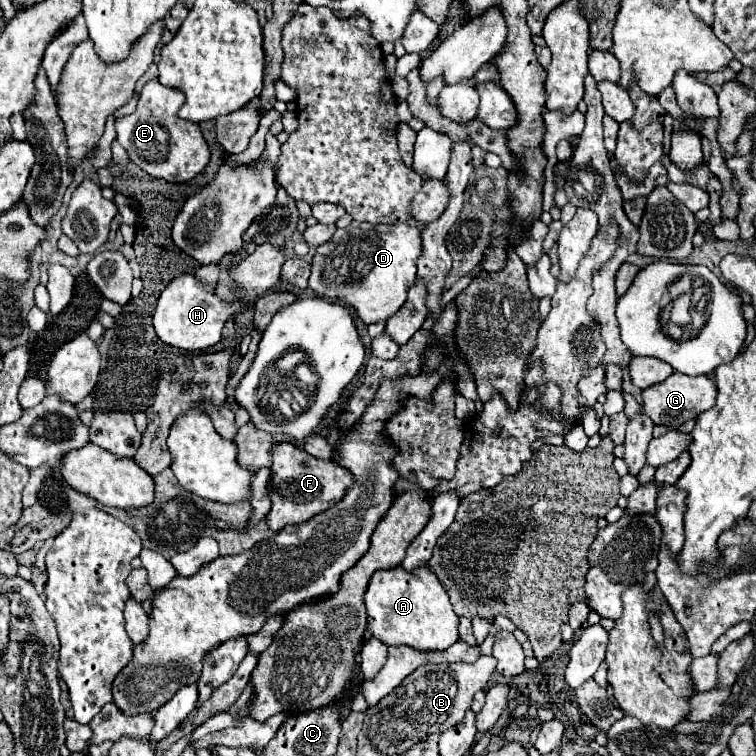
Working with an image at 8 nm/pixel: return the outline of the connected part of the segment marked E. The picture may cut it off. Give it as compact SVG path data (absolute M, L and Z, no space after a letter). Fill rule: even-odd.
M151 79L141 89L141 97L135 113L119 117L115 121L117 141L129 153L129 159L147 171L151 177L165 179L171 183L183 183L193 179L209 163L209 147L203 139L199 125L193 121L183 121L177 113L183 105L183 93L179 89L167 89L159 79ZM167 131L167 145L165 145Z

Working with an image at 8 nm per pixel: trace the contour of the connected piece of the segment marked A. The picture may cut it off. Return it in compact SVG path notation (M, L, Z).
M403 567L377 571L365 593L367 631L387 645L409 645L419 651L443 651L459 641L459 617L455 615L445 589L429 567L403 571Z

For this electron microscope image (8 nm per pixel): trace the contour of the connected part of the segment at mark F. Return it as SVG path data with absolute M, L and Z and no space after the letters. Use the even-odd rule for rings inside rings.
M277 443L273 447L273 465L271 465L271 511L267 513L267 527L271 529L283 529L285 525L297 525L303 521L309 521L313 515L319 515L347 493L353 485L353 475L337 465L333 459L319 461L317 457L311 457L301 447L293 443Z

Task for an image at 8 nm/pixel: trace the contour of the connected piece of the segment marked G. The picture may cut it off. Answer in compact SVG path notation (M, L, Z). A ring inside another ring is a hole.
M673 373L663 383L651 385L643 391L643 411L653 419L657 425L667 425L669 429L675 429L689 419L695 419L699 413L711 409L717 399L717 385L713 379L705 375L685 375L685 373Z

